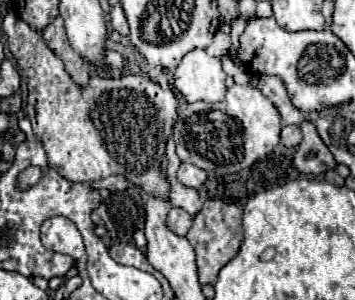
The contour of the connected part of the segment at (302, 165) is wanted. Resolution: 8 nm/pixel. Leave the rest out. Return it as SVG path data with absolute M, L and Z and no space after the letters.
M306 121L300 129L304 139L294 153L294 167L304 175L320 175L326 173L328 169L334 169L336 161L330 149L320 139L316 127L310 121Z

